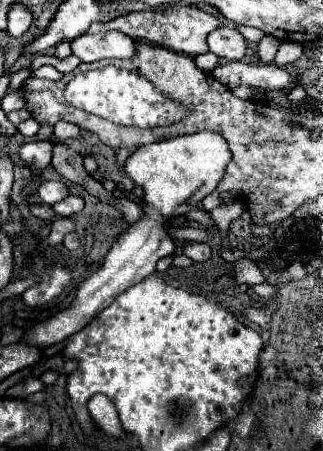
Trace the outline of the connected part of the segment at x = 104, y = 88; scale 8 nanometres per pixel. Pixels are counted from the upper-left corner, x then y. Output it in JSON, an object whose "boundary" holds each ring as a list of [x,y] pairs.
{"boundary":[[[106,66],[102,70],[90,70],[86,74],[76,74],[68,82],[64,96],[72,106],[76,106],[80,110],[102,116],[116,124],[138,126],[138,128],[168,126],[168,124],[184,118],[188,112],[188,110],[176,106],[174,102],[168,102],[162,96],[162,92],[158,92],[152,84],[148,84],[148,80],[142,78],[140,74],[134,74],[124,68],[116,68],[116,66]]]}

